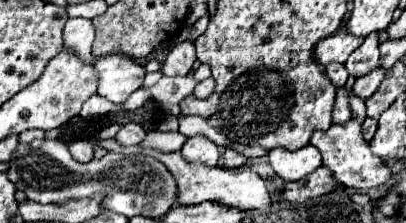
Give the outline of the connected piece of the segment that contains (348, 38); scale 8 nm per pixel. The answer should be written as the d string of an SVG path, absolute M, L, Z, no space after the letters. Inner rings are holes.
M339 28L335 34L323 38L315 46L315 60L321 66L327 66L331 62L347 62L353 50L357 50L363 44L365 38L349 34L345 28Z

